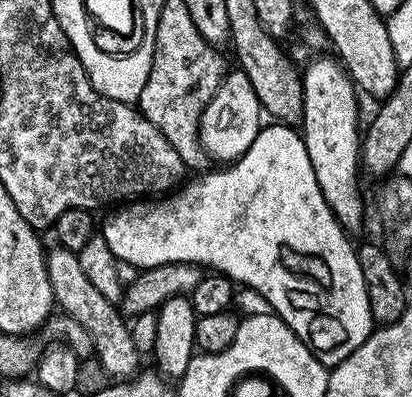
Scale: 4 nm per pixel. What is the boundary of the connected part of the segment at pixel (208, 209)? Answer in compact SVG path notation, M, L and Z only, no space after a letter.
M264 124L261 125L258 136L254 136L254 144L246 148L246 152L235 162L225 165L223 168L209 169L201 173L193 182L185 181L175 192L161 197L159 200L132 200L121 205L120 210L113 218L108 218L102 227L102 233L106 244L110 244L110 252L114 252L116 259L129 262L138 268L149 266L161 266L162 264L174 264L175 262L193 262L196 266L207 268L217 274L225 274L233 283L241 287L249 286L256 294L261 294L269 302L276 317L297 334L303 342L306 342L312 350L313 356L326 368L337 366L350 352L362 348L366 340L374 332L372 313L370 312L370 300L366 296L366 280L362 280L362 268L356 255L357 247L352 246L349 235L343 226L336 221L330 204L322 196L322 188L318 188L318 176L314 176L314 167L310 165L310 152L306 152L301 131L288 124Z

